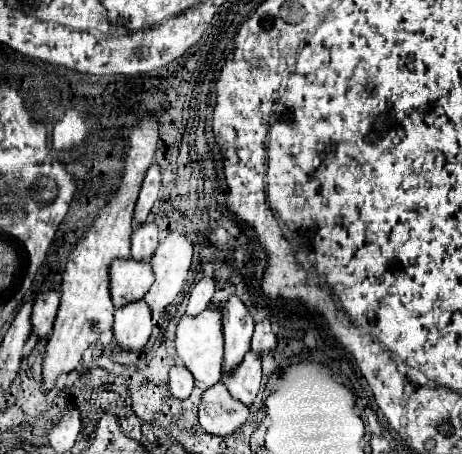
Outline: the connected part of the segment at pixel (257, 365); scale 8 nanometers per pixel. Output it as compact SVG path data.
M249 351L247 357L243 357L241 365L237 365L237 369L229 375L223 373L221 377L223 385L229 389L231 397L235 397L237 401L251 405L259 385L261 385L261 359L257 353Z

